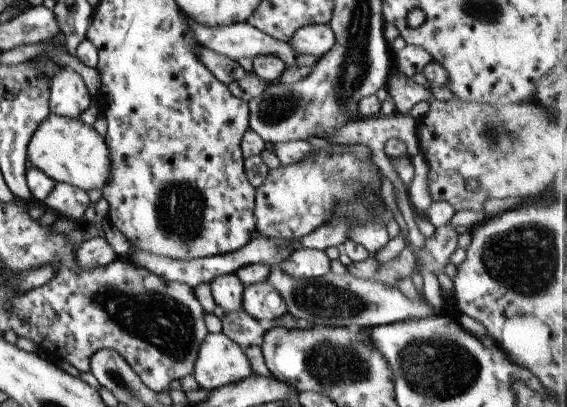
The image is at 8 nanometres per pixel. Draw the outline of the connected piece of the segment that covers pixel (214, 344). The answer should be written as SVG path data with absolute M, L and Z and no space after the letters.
M222 331L208 333L198 351L194 378L201 388L211 391L236 384L254 374L245 350Z

